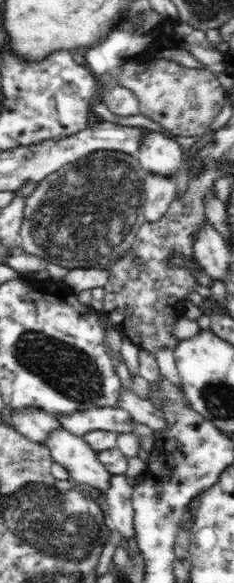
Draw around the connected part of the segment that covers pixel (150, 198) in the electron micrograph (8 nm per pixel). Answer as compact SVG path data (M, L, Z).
M149 172L142 186L142 214L146 222L158 222L175 198L175 176L159 176Z

